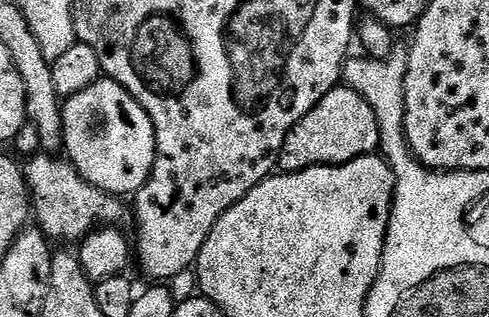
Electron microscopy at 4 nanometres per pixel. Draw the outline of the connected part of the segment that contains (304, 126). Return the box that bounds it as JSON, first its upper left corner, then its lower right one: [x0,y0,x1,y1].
[279,85,380,174]

